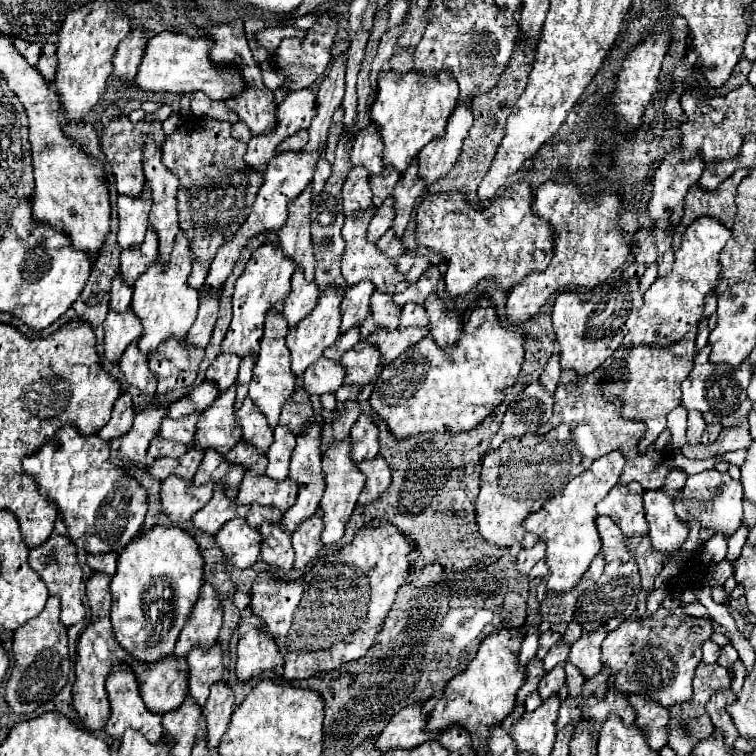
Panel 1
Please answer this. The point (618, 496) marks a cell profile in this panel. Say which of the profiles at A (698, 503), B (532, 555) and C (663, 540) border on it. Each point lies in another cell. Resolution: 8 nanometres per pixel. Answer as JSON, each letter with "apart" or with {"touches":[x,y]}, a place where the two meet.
{"A":"apart","B":"apart","C":{"touches":[644,511]}}

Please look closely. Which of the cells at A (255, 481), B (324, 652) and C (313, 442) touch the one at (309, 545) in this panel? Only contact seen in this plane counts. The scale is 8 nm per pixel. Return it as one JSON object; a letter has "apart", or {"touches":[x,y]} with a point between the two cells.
{"A":"apart","B":{"touches":[307,566]},"C":{"touches":[304,520]}}

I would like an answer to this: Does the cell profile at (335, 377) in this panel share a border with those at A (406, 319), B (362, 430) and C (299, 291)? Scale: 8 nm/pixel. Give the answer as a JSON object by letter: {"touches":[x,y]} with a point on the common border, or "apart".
{"A":"apart","B":"apart","C":"apart"}

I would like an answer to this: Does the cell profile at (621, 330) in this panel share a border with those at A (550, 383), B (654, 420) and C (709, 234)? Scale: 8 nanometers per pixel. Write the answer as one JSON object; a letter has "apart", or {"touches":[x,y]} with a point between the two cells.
{"A":{"touches":[559,360]},"B":{"touches":[611,355]},"C":{"touches":[636,321]}}

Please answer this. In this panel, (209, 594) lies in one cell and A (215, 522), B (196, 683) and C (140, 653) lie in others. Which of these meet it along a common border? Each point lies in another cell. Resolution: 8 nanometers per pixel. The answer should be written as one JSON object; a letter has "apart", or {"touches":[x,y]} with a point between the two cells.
{"A":"apart","B":{"touches":[200,648]},"C":{"touches":[188,617]}}

